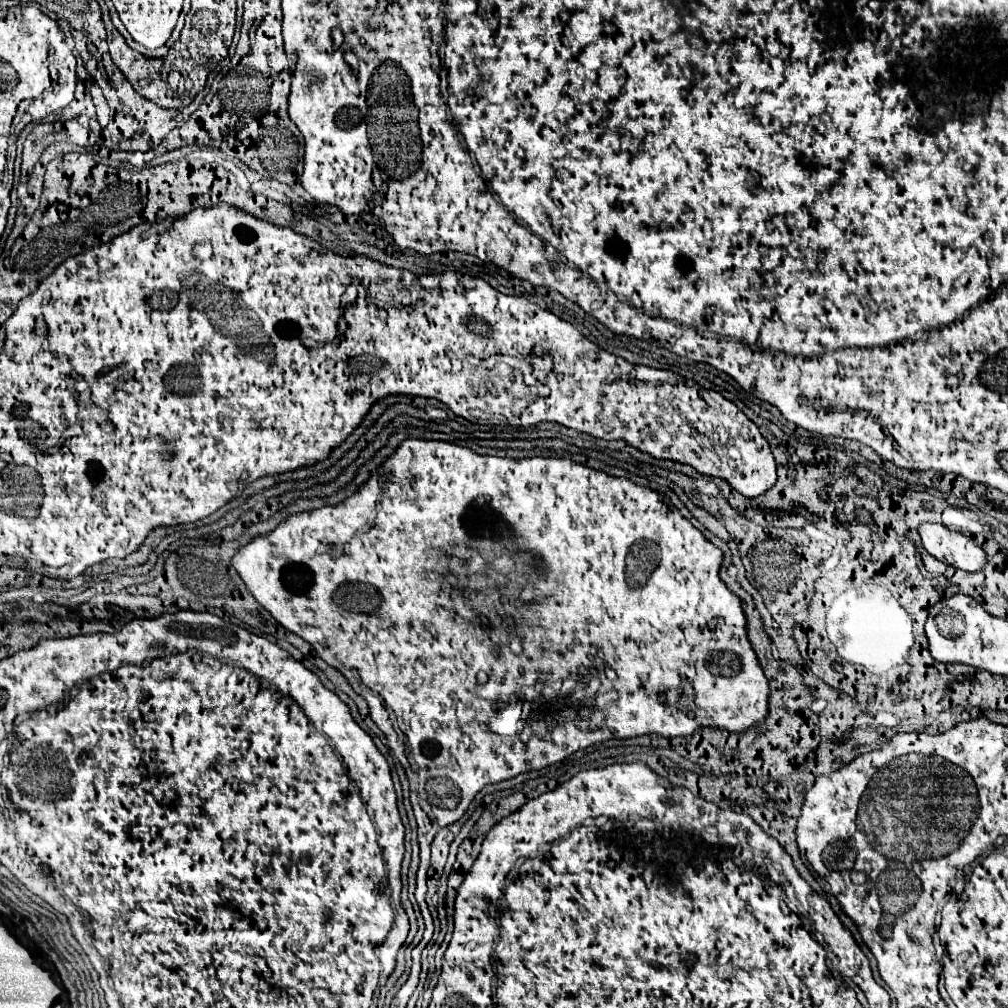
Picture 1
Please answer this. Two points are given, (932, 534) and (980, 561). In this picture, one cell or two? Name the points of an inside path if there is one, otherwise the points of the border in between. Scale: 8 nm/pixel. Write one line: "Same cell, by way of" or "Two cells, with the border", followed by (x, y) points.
Same cell, by way of (946, 537), (966, 553)

